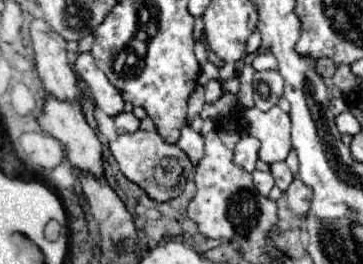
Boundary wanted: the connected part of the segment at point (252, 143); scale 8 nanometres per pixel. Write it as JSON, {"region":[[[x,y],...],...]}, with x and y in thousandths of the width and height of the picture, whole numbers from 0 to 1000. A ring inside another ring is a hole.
{"region":[[[664,515],[642,568],[642,621],[691,652],[702,644],[702,614],[713,598],[708,583],[713,583],[713,530],[702,530],[697,515]]]}

